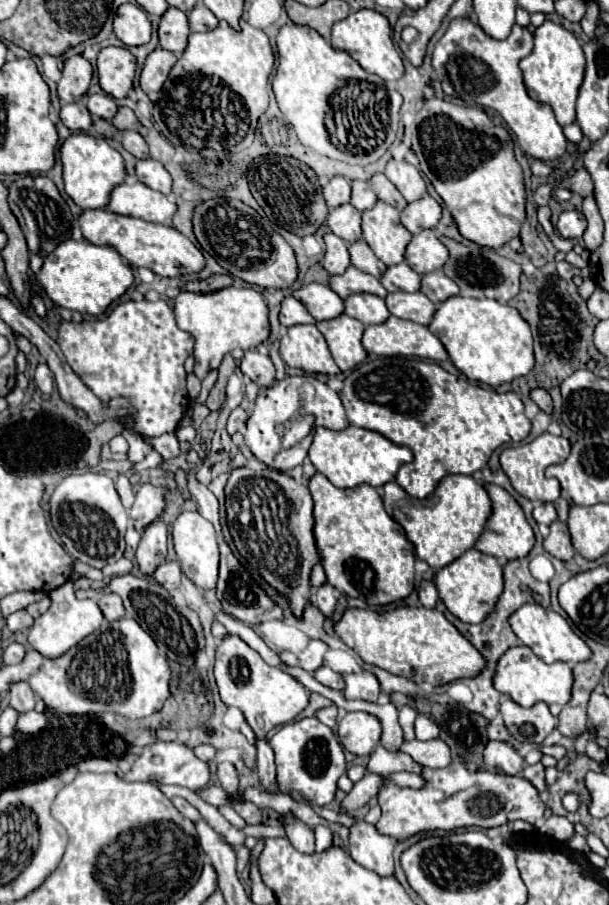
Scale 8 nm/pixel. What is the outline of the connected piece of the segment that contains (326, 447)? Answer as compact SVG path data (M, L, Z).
M347 426L341 432L317 428L313 444L309 448L309 460L313 462L315 470L323 474L337 488L355 488L359 484L369 484L379 488L391 482L399 466L413 460L413 454L409 448L399 448L391 444L385 436L379 436L377 432Z

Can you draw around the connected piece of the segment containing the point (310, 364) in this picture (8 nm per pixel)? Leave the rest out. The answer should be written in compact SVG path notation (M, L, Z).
M311 324L291 326L281 338L281 358L287 366L299 368L307 374L341 374L325 336Z

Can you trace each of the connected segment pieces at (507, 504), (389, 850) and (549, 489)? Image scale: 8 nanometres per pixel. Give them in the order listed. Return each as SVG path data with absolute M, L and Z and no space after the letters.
M487 484L485 486L487 492L489 492L489 498L493 502L493 514L485 526L485 532L481 534L481 538L477 540L475 548L481 550L483 554L491 554L495 558L505 558L505 560L515 560L515 558L525 558L533 544L535 544L535 534L533 534L533 528L529 526L521 506L517 504L517 500L505 492L501 486L495 486L495 484Z
M359 820L351 826L349 854L367 870L377 872L379 876L393 876L393 848L395 840L379 834L373 824Z
M549 432L541 434L539 438L535 438L533 442L529 444L517 444L517 446L511 446L507 450L503 450L501 454L501 466L503 466L503 472L509 476L513 488L533 500L533 502L555 502L561 494L561 486L557 482L557 478L545 478L545 470L551 466L551 464L561 464L567 460L571 452L571 444L567 438L563 436L553 436Z

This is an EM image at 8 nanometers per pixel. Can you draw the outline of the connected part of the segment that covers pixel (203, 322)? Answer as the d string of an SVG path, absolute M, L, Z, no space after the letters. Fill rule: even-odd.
M231 286L213 294L181 292L173 300L173 306L177 316L177 326L195 338L193 372L199 380L203 380L211 370L215 370L227 352L231 353L235 348L243 348L244 351L257 348L271 334L267 302L259 292L251 290L249 286L243 286L243 288Z

